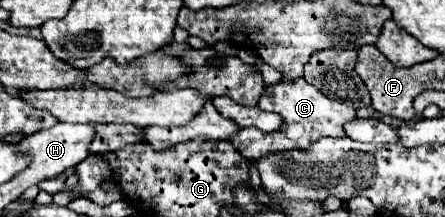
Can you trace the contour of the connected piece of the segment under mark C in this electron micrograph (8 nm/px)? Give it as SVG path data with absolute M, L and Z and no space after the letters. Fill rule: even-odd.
M297 79L295 83L275 83L271 89L263 91L257 107L279 113L283 117L283 125L277 133L269 133L269 135L261 133L259 129L241 129L241 133L233 137L231 143L249 161L257 161L265 155L273 155L289 149L307 149L321 137L345 137L345 129L343 129L345 123L357 117L357 111L351 105L325 97L305 79Z

